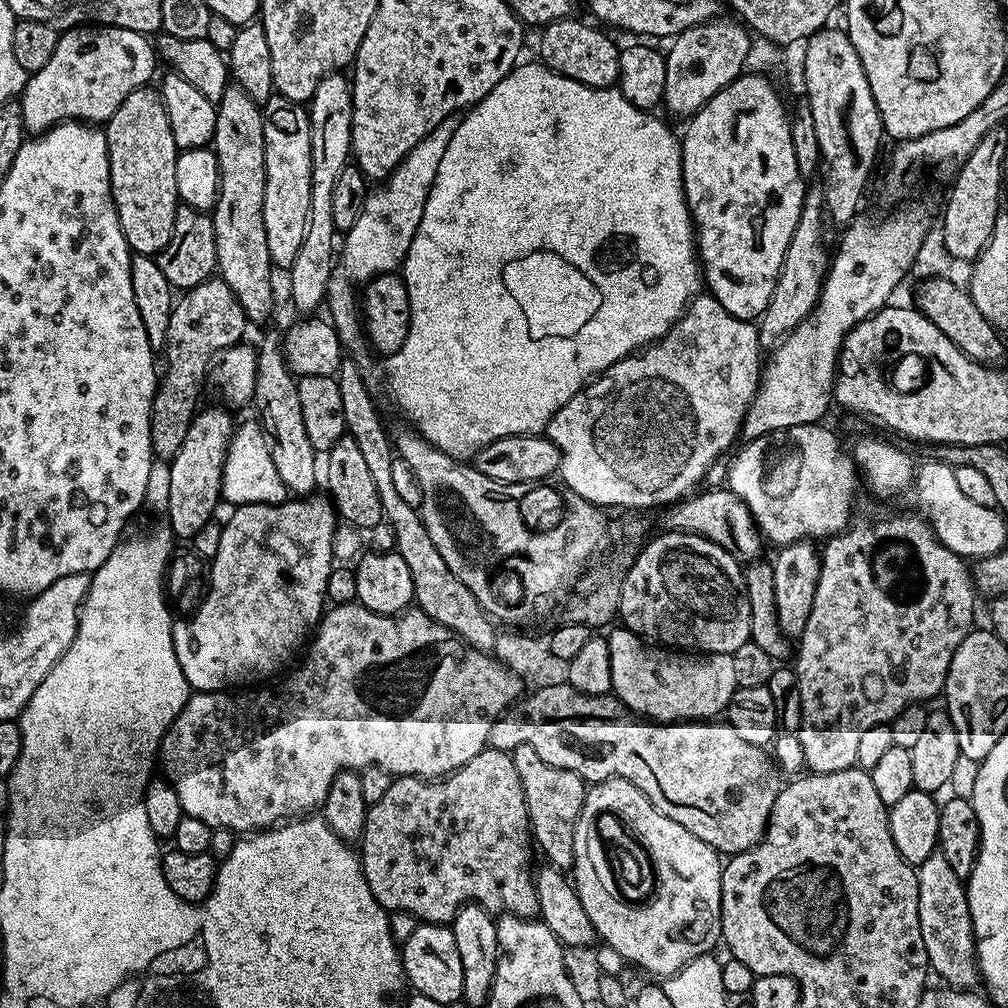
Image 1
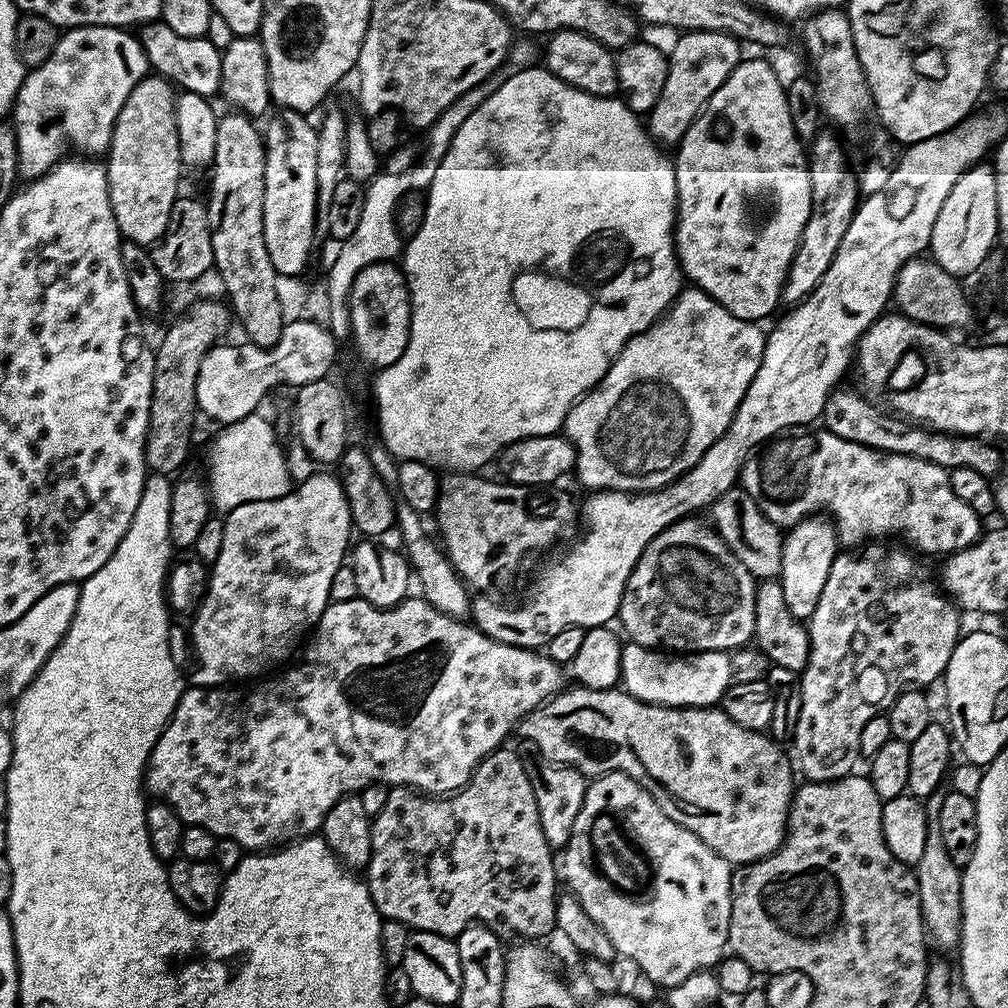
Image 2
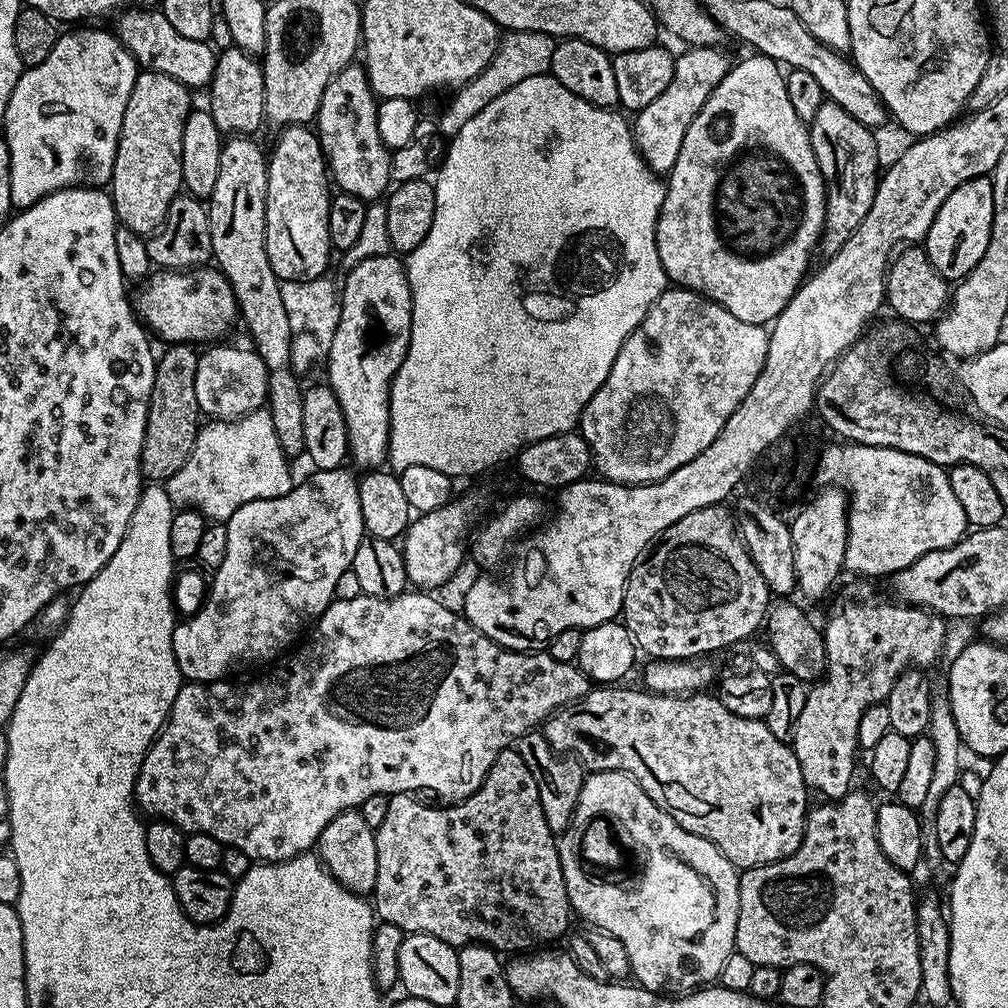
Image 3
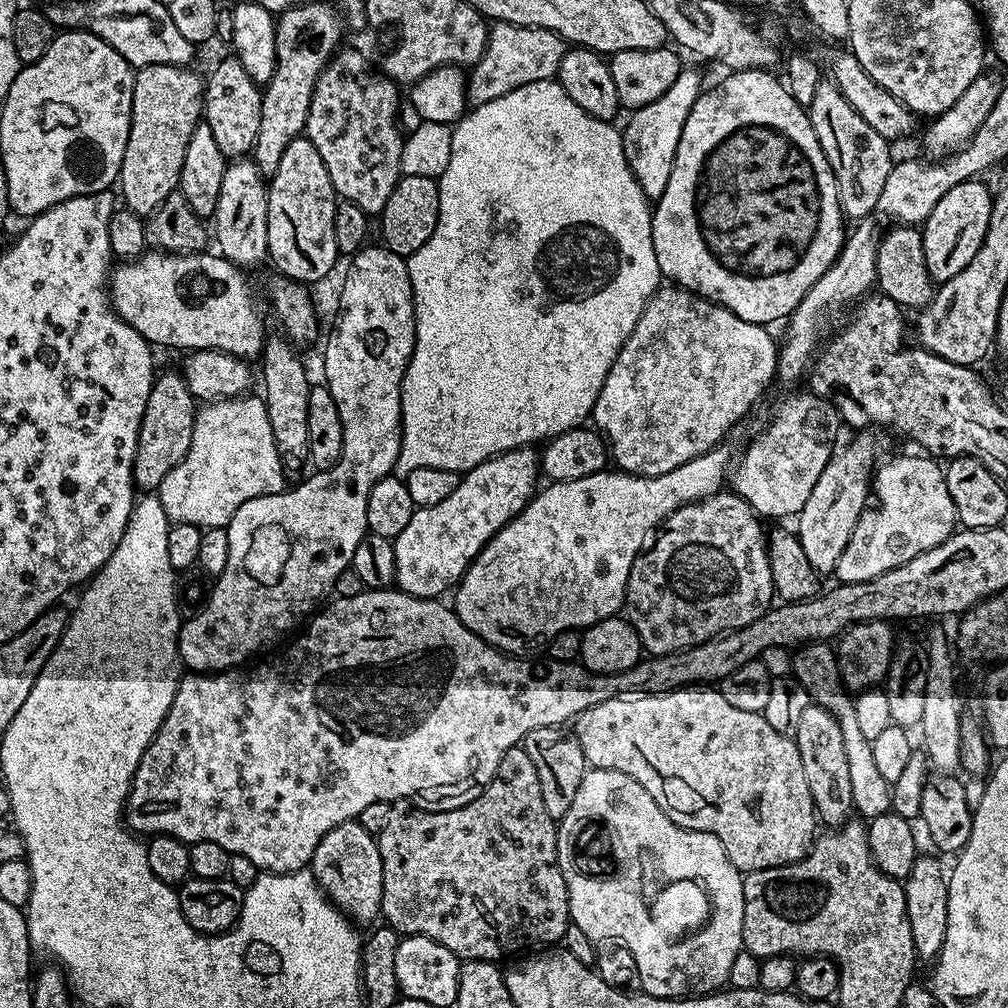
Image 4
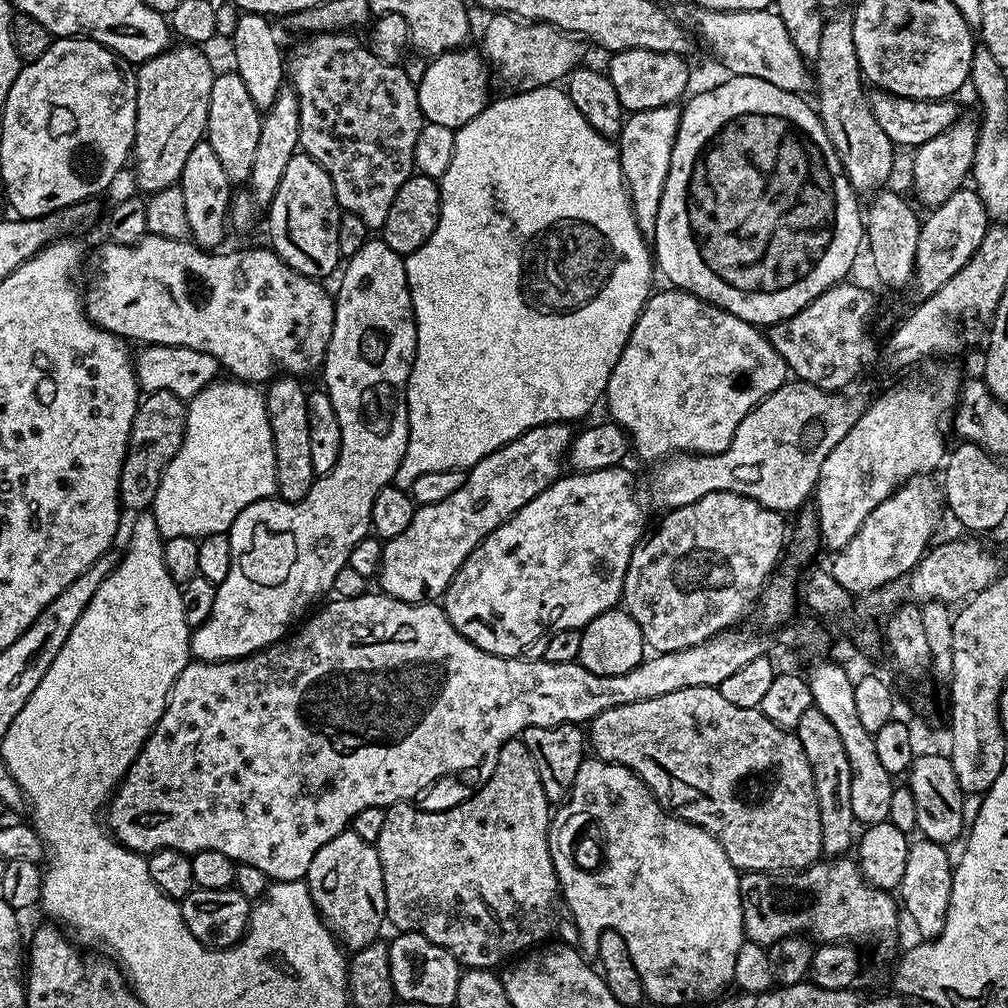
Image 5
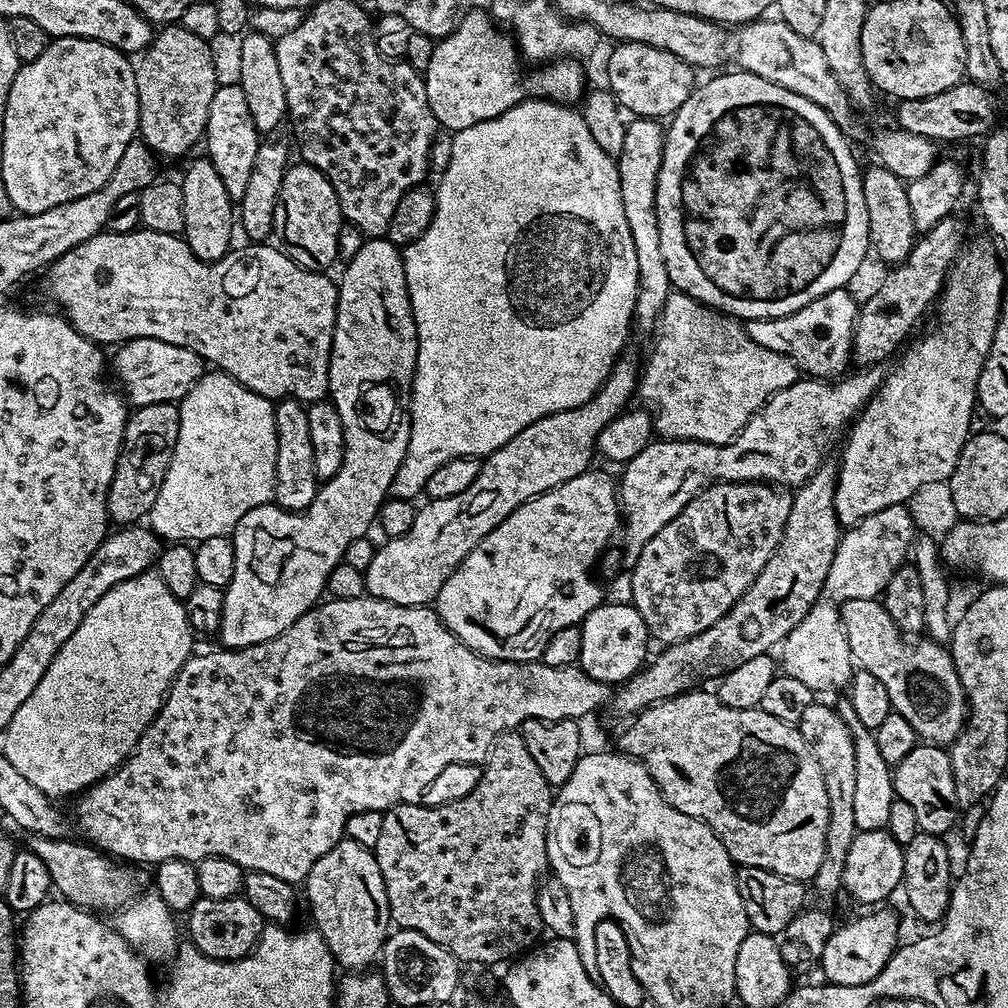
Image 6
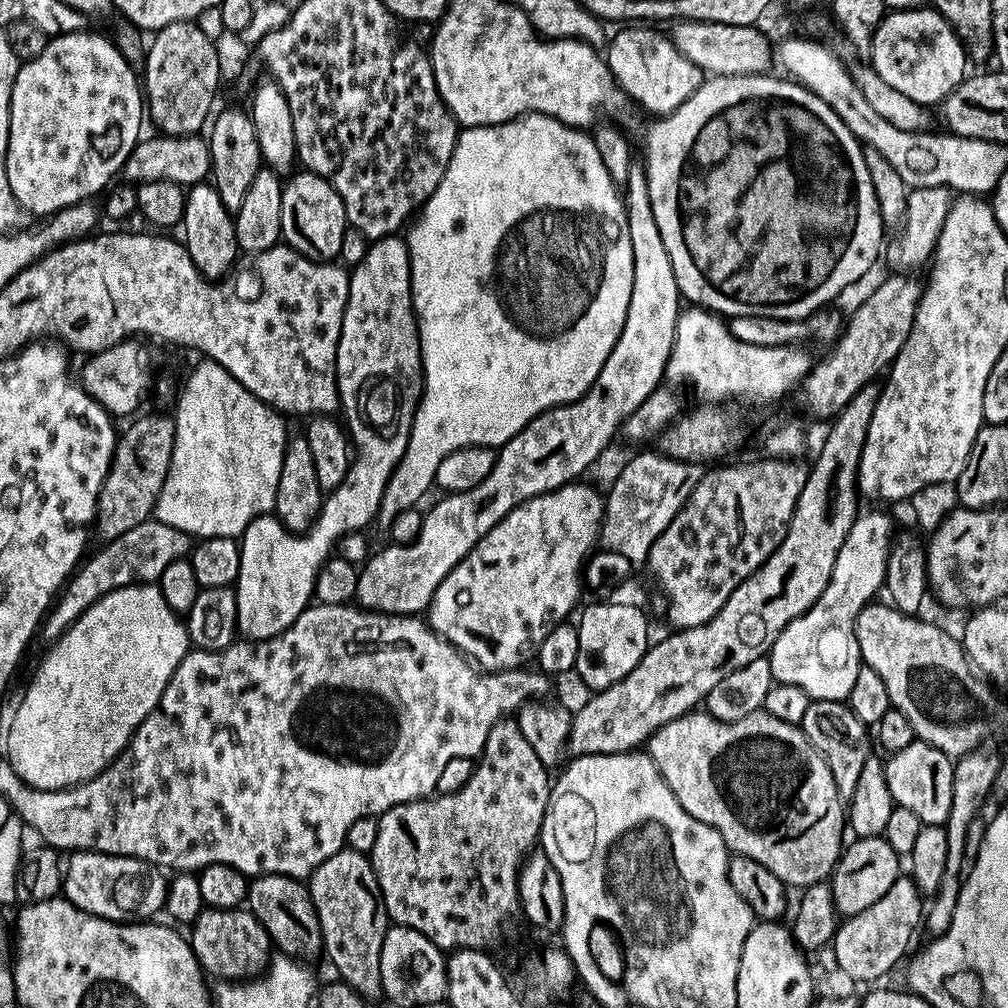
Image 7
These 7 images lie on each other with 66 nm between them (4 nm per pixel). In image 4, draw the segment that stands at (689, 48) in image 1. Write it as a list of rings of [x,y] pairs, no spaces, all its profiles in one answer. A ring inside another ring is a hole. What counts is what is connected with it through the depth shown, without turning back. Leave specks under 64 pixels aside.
[[[685,67],[678,74],[678,78],[674,78],[674,86],[670,86],[670,90],[662,94],[662,98],[654,98],[654,102],[635,109],[629,115],[632,117],[629,118],[628,125],[623,125],[626,162],[649,201],[659,200],[666,190],[666,182],[670,182],[670,170],[674,170],[674,158],[678,142],[682,138],[682,126],[686,126],[686,118],[690,118],[690,110],[700,97],[701,91],[699,74],[694,69]]]

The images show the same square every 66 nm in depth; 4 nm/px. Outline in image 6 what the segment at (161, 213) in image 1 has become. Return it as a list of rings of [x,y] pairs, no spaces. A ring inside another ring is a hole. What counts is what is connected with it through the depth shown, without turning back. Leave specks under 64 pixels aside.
[[[164,26],[153,35],[152,43],[144,49],[135,65],[136,89],[138,90],[138,110],[140,111],[139,135],[157,157],[184,156],[204,139],[206,122],[210,118],[210,102],[218,87],[216,80],[216,60],[212,57],[213,45],[207,40],[190,34],[182,26]]]

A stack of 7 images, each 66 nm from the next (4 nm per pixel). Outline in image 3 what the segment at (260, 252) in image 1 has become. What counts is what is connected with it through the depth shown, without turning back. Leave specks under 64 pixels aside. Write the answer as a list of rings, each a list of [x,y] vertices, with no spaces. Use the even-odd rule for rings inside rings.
[[[236,134],[225,139],[220,146],[222,162],[218,166],[218,182],[214,182],[212,195],[207,197],[208,221],[212,260],[223,272],[234,290],[239,319],[244,320],[252,335],[251,347],[264,360],[268,371],[268,399],[266,407],[274,422],[274,434],[278,434],[278,446],[284,455],[298,457],[304,450],[302,438],[302,402],[304,388],[301,377],[291,364],[291,342],[294,331],[282,302],[282,281],[270,270],[270,258],[266,258],[264,219],[268,197],[268,162],[266,152],[255,144],[248,134]]]

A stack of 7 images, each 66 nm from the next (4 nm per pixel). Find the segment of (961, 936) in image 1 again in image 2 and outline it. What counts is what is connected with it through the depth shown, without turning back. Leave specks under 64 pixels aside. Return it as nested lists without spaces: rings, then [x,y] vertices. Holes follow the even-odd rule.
[[[943,791],[930,794],[926,798],[924,809],[928,815],[928,833],[926,847],[922,850],[922,858],[914,865],[920,901],[922,902],[922,918],[927,939],[940,948],[955,949],[960,942],[960,923],[962,922],[962,886],[960,878],[962,869],[950,859],[950,853],[942,843],[942,830],[938,826],[938,813],[942,810]]]

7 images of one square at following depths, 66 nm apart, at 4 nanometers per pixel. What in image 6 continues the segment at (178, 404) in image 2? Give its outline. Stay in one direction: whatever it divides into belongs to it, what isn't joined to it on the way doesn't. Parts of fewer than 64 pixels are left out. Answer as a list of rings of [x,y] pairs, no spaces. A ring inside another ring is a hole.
[[[151,404],[135,409],[124,427],[114,478],[108,491],[108,518],[116,526],[132,526],[143,521],[162,490],[174,446],[178,442],[180,410],[176,404]]]

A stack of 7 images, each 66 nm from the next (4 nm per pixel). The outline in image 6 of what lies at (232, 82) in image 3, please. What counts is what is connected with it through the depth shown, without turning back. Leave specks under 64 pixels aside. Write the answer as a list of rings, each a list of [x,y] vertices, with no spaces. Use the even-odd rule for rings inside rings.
[[[221,83],[214,94],[214,102],[210,102],[210,118],[206,122],[203,143],[208,144],[206,158],[218,170],[218,178],[226,186],[226,194],[230,194],[233,202],[239,202],[242,194],[246,194],[246,185],[250,183],[250,170],[254,170],[254,158],[258,155],[258,146],[262,143],[261,133],[254,126],[254,118],[250,118],[250,106],[246,106],[246,94],[242,94],[239,83]]]

